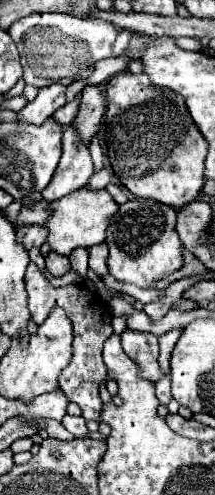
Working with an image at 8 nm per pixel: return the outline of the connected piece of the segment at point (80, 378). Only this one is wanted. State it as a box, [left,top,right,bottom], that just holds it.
[25,263,113,421]

